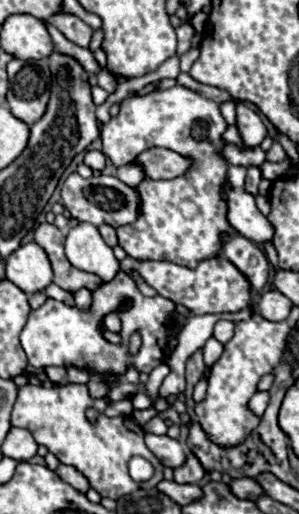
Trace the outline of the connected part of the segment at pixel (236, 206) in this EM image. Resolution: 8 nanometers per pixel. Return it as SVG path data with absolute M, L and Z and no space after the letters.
M246 167L228 169L228 185L224 187L224 199L228 203L228 221L242 237L254 241L256 245L264 245L266 241L272 241L274 227L258 211L254 197L244 189L244 175Z

